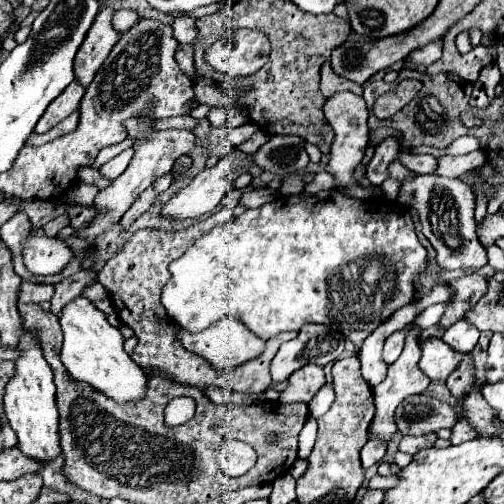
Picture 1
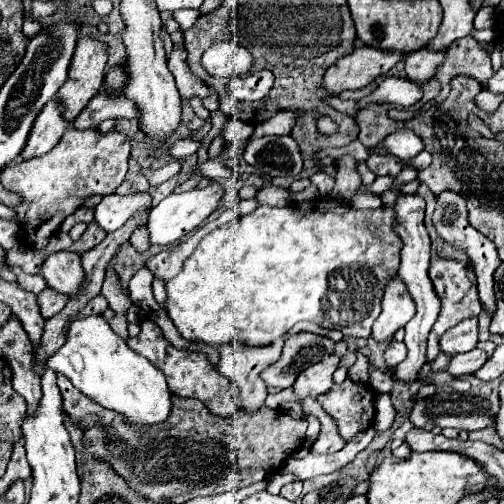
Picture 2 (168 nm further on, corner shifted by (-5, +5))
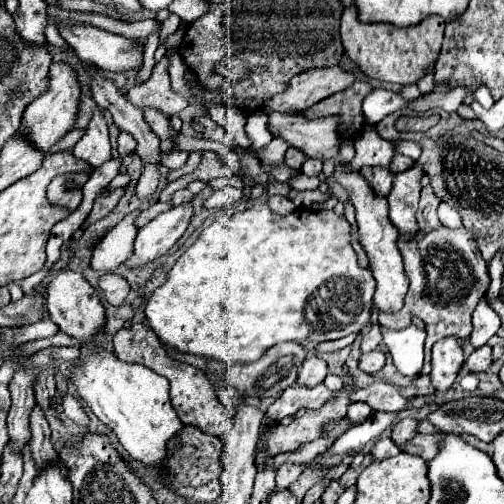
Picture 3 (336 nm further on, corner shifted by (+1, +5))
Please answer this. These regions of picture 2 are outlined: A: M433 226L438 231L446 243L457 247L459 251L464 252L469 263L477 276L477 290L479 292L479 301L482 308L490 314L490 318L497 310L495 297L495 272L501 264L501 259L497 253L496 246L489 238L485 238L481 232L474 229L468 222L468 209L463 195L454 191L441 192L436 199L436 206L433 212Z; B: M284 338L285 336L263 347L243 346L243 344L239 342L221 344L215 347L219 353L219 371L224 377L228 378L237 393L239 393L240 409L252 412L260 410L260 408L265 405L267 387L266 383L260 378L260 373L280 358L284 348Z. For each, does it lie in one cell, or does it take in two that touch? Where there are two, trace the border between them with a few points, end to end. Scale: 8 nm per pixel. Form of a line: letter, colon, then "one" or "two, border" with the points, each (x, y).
A: one
B: one

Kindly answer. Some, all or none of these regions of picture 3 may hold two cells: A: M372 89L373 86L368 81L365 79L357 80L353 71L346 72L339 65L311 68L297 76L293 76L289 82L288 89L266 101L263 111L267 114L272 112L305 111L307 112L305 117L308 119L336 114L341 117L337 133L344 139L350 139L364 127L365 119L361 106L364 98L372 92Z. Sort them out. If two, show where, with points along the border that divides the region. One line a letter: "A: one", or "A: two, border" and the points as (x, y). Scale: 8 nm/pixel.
A: two, border (357, 80), (352, 85), (327, 95), (315, 103), (307, 112)

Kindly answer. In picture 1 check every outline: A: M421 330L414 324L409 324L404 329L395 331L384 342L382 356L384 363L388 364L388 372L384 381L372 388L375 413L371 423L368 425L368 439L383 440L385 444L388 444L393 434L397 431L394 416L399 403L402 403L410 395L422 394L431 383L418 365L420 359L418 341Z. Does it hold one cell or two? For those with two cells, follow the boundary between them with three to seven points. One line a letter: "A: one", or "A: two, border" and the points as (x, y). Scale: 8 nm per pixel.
A: two, border (414, 326), (406, 334), (400, 354), (388, 365)

